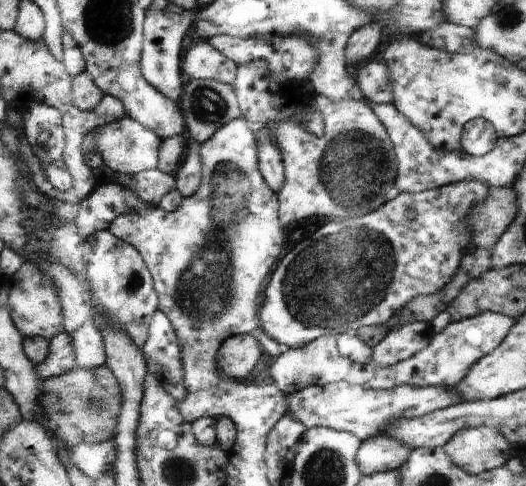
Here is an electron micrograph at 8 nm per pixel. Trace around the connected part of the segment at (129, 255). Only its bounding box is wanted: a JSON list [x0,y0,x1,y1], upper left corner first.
[85,229,159,348]

